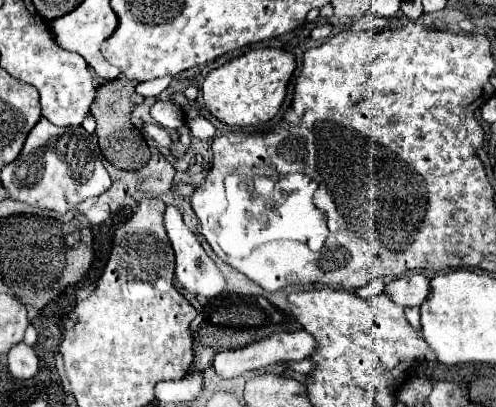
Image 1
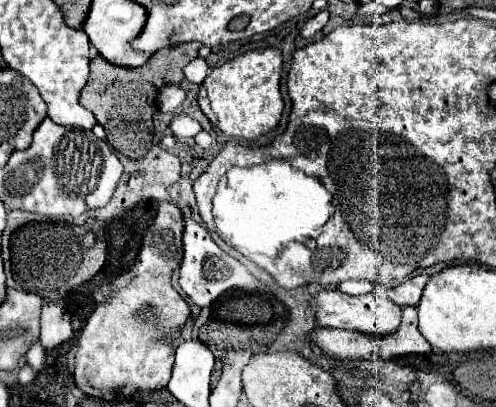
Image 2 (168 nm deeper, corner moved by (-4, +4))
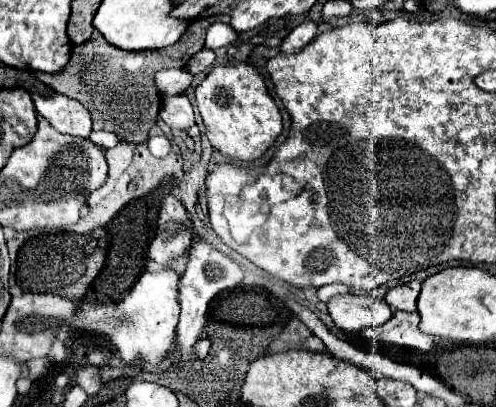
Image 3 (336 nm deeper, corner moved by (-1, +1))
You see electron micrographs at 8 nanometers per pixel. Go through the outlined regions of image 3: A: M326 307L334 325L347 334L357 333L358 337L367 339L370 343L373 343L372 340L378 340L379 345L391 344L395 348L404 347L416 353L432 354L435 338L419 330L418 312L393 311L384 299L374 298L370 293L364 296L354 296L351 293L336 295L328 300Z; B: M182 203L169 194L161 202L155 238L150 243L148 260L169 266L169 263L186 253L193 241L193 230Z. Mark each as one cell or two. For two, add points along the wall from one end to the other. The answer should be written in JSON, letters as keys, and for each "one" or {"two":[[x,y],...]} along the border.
{"A":{"two":[[393,311],[391,316],[380,325],[365,327],[356,332]]},"B":"one"}

